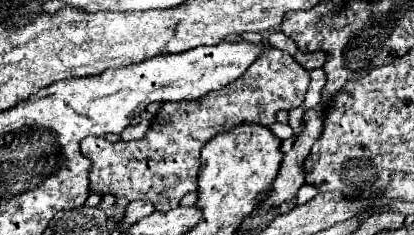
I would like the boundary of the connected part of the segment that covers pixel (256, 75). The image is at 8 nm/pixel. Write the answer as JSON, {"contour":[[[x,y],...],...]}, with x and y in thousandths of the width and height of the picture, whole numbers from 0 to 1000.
{"contour":[[[647,196],[614,272],[551,366],[502,391],[478,426],[440,426],[391,443],[367,502],[362,553],[329,604],[261,604],[256,587],[208,579],[193,613],[217,664],[217,817],[237,834],[271,826],[309,851],[362,851],[377,894],[406,902],[425,885],[444,826],[478,800],[483,638],[527,562],[556,553],[580,519],[618,519],[657,536],[676,468],[720,460],[749,349],[749,306],[729,289],[696,221]]]}

